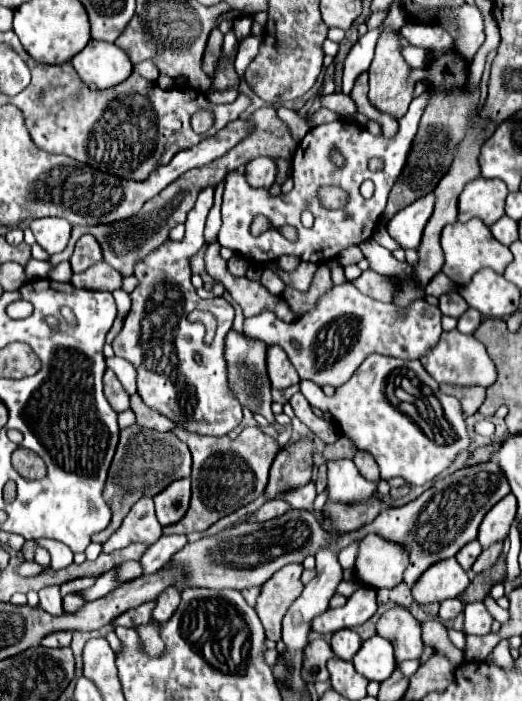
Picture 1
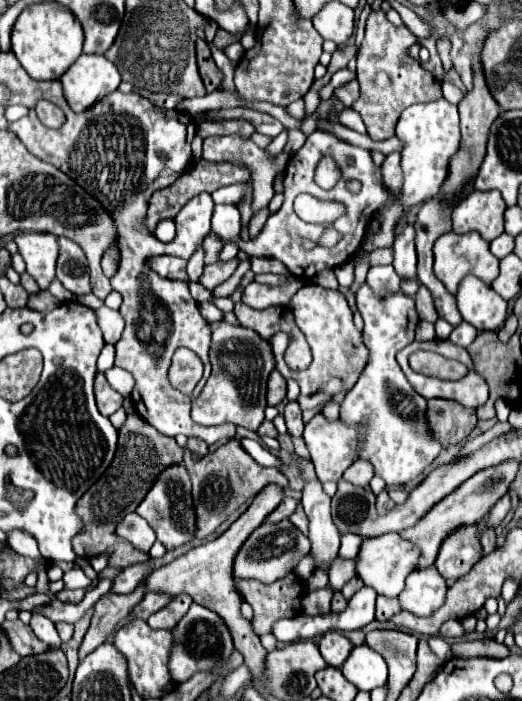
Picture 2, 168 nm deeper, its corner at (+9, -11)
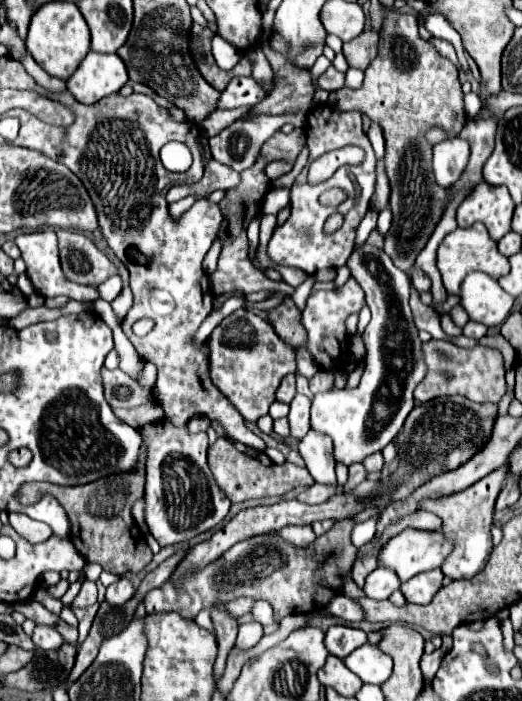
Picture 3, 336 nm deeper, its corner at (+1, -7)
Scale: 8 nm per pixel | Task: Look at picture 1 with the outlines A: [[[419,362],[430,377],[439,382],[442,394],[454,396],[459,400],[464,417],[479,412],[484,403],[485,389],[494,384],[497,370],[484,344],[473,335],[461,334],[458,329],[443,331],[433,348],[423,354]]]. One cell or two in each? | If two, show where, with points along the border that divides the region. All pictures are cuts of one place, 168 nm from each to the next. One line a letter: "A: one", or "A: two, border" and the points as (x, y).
A: two, border (439, 384), (444, 382), (456, 385), (478, 385), (484, 389)

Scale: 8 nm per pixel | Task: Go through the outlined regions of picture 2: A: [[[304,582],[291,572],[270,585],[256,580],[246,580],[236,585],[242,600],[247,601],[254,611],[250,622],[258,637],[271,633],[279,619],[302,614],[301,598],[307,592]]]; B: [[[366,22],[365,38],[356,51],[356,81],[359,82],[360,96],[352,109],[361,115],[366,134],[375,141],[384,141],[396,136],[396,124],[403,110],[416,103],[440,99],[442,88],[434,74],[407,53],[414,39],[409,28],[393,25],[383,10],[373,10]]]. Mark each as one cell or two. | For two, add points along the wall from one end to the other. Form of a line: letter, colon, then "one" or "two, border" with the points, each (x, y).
A: one
B: one

